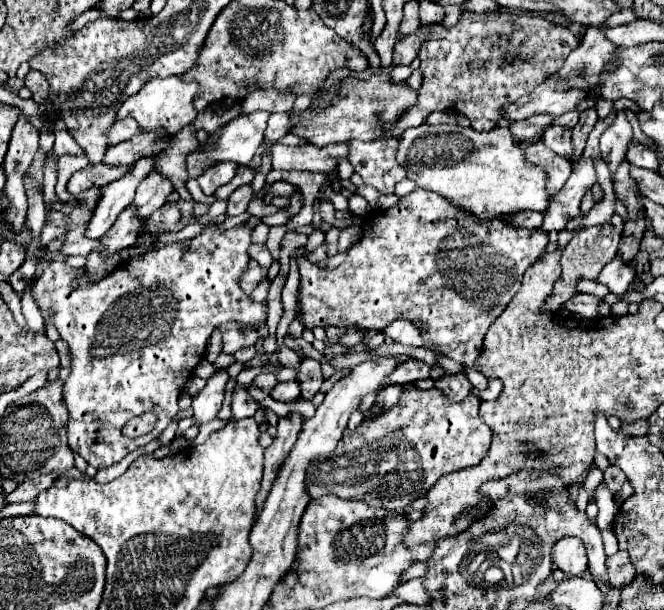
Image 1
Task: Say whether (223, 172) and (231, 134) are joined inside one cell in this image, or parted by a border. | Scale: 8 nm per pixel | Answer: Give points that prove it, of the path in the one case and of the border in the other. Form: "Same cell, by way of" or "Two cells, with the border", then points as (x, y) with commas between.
Two cells, with the border (197, 179), (198, 177), (200, 177), (200, 175), (203, 175), (210, 167), (216, 166), (218, 163), (233, 161), (234, 163), (237, 163), (239, 166)

